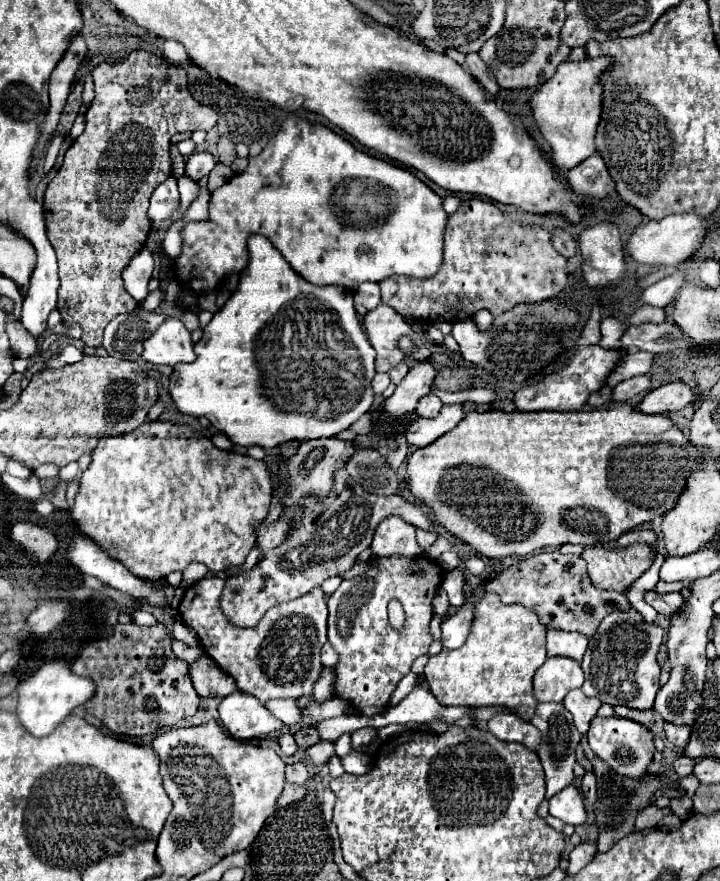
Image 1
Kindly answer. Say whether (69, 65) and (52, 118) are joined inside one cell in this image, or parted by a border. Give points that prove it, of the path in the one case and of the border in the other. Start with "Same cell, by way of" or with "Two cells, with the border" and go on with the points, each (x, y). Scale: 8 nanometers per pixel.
Same cell, by way of (54, 85), (53, 110)

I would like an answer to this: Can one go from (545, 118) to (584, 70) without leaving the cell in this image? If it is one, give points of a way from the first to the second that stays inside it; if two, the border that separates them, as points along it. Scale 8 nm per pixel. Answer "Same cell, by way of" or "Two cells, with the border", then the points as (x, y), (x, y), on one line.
Same cell, by way of (556, 100)

